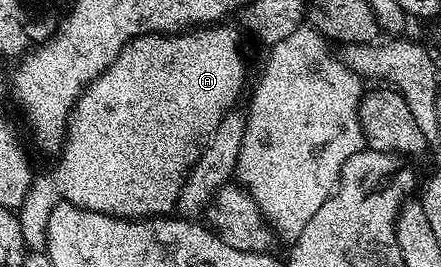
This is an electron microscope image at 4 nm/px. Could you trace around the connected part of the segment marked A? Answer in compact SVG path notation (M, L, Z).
M200 27L175 35L145 33L134 38L112 66L88 84L72 108L66 140L58 153L56 193L61 202L121 219L151 219L175 210L179 191L201 146L239 102L236 100L244 89L244 61L236 37L220 28L224 27Z

